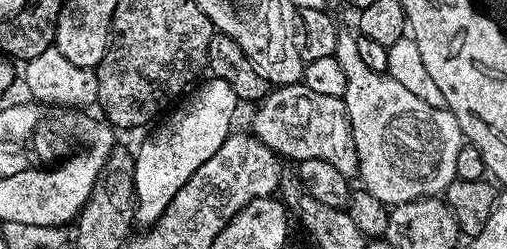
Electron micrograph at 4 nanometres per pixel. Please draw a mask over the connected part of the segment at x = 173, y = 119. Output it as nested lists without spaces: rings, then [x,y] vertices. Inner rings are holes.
[[[210,77],[208,81],[202,81],[188,97],[178,101],[172,107],[173,115],[162,117],[148,131],[150,134],[142,140],[141,147],[135,150],[133,179],[137,207],[133,221],[138,227],[148,228],[157,222],[167,204],[175,200],[175,192],[179,192],[179,188],[183,188],[183,184],[187,184],[187,180],[191,180],[191,176],[195,176],[195,172],[199,172],[199,168],[219,152],[223,140],[229,138],[229,125],[237,114],[239,100],[235,92],[231,92],[231,84],[227,84],[227,80]]]

